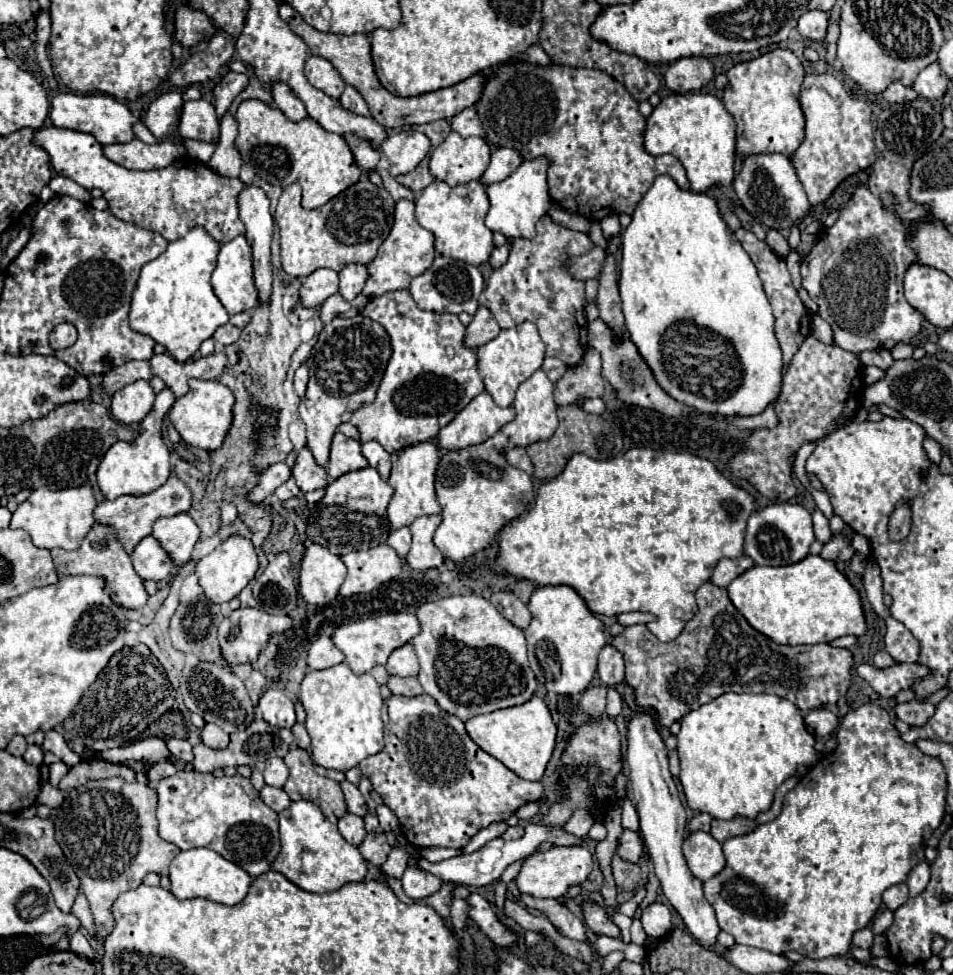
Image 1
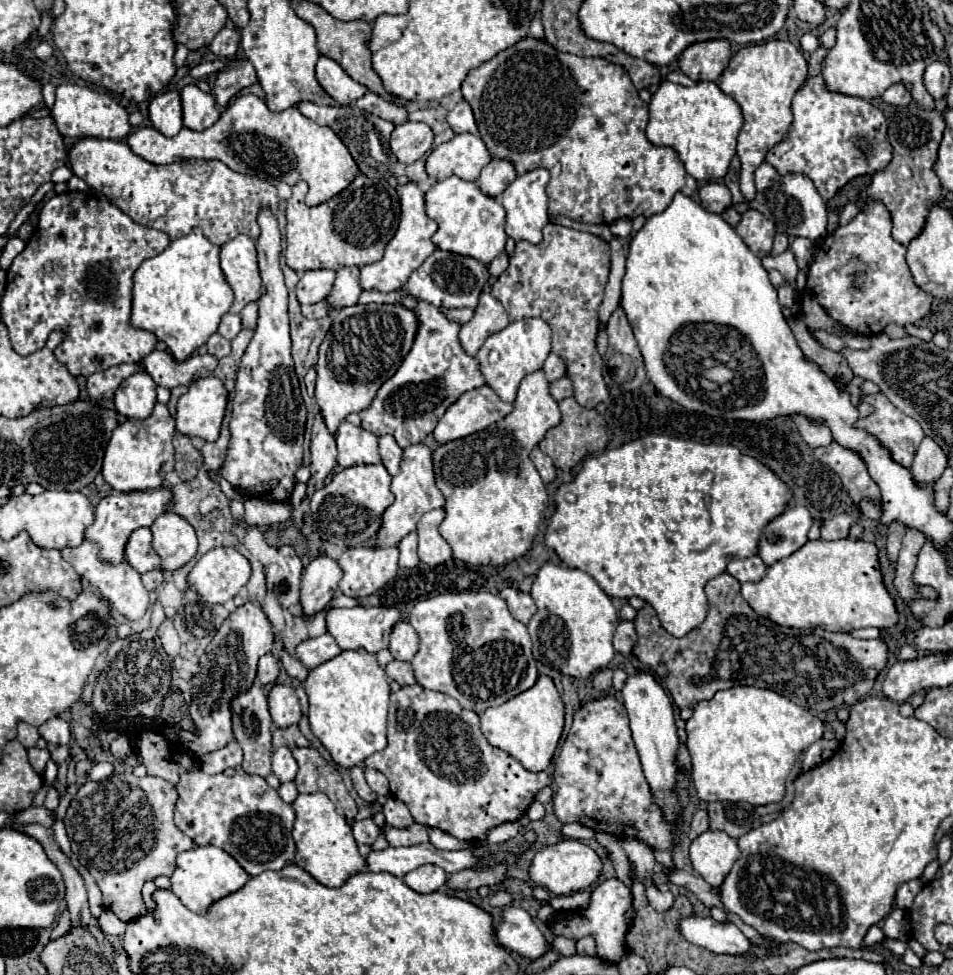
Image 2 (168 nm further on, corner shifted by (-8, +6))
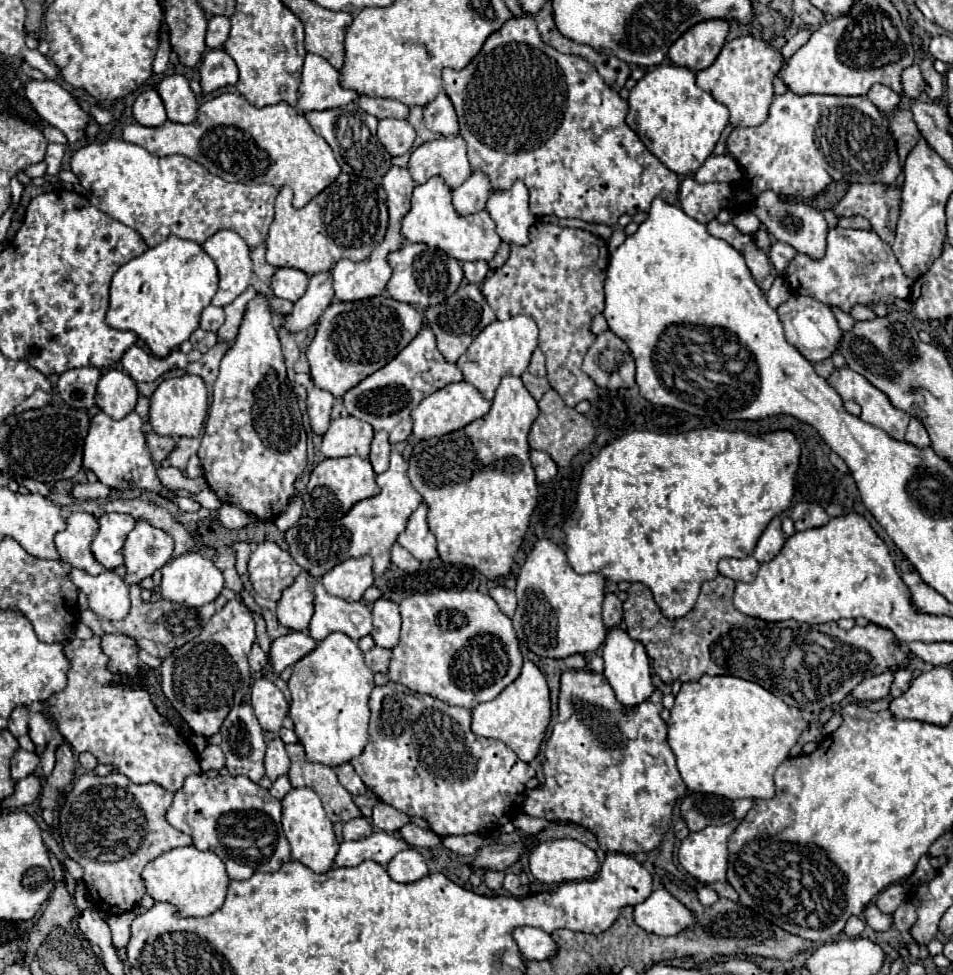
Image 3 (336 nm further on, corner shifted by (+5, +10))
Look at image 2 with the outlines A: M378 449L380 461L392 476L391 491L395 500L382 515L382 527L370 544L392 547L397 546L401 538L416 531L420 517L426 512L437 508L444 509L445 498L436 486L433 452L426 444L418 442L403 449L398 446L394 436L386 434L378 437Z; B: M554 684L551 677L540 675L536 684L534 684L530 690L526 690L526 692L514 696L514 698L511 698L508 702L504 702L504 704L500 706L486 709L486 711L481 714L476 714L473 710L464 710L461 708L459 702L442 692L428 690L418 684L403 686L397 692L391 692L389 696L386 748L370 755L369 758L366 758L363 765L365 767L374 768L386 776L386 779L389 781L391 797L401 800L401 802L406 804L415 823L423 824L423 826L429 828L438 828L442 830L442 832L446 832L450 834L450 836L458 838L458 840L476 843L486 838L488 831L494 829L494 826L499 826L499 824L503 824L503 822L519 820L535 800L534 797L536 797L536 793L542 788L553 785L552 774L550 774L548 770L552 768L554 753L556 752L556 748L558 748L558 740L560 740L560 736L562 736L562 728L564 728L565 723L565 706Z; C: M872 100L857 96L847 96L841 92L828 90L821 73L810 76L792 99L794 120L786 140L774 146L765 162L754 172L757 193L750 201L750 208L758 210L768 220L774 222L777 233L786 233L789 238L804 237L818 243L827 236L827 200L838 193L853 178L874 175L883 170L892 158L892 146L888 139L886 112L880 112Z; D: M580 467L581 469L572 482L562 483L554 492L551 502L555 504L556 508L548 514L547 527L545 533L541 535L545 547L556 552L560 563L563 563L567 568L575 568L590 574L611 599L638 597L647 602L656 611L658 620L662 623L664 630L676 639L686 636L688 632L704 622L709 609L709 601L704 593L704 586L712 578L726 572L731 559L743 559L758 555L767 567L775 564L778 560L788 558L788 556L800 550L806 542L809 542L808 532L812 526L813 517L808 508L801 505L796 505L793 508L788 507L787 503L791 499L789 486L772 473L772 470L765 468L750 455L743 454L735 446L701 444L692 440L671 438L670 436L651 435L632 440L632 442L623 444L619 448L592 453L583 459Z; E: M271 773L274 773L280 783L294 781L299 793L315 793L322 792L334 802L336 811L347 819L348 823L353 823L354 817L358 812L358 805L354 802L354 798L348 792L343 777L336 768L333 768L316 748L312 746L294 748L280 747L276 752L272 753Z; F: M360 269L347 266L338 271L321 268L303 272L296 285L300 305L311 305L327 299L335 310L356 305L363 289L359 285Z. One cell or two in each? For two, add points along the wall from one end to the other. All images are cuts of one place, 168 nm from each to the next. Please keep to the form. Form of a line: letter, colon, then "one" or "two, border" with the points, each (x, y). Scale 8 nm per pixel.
A: two, border (403, 449), (398, 472), (392, 477)
B: two, border (480, 714), (478, 716), (480, 731), (492, 745), (509, 753), (529, 771), (547, 771)
C: two, border (765, 161), (780, 173), (803, 173), (826, 201)
D: two, border (787, 506), (761, 530), (757, 541), (757, 554)
E: two, border (291, 750), (297, 764), (294, 780)
F: two, border (336, 271), (333, 285), (327, 294), (327, 298)

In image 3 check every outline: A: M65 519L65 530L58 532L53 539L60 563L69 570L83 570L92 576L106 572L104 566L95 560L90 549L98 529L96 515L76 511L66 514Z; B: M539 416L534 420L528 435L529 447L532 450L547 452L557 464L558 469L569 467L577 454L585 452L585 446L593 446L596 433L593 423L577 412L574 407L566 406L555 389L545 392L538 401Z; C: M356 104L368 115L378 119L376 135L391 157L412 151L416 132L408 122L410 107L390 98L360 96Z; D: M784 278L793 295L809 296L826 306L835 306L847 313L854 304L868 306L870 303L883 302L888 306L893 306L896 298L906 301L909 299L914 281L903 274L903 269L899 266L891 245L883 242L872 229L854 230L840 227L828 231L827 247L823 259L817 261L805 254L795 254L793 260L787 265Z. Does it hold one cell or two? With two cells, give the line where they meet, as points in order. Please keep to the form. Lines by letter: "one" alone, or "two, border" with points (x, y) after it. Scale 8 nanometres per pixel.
A: one
B: one
C: two, border (407, 119), (386, 117), (378, 120)
D: one

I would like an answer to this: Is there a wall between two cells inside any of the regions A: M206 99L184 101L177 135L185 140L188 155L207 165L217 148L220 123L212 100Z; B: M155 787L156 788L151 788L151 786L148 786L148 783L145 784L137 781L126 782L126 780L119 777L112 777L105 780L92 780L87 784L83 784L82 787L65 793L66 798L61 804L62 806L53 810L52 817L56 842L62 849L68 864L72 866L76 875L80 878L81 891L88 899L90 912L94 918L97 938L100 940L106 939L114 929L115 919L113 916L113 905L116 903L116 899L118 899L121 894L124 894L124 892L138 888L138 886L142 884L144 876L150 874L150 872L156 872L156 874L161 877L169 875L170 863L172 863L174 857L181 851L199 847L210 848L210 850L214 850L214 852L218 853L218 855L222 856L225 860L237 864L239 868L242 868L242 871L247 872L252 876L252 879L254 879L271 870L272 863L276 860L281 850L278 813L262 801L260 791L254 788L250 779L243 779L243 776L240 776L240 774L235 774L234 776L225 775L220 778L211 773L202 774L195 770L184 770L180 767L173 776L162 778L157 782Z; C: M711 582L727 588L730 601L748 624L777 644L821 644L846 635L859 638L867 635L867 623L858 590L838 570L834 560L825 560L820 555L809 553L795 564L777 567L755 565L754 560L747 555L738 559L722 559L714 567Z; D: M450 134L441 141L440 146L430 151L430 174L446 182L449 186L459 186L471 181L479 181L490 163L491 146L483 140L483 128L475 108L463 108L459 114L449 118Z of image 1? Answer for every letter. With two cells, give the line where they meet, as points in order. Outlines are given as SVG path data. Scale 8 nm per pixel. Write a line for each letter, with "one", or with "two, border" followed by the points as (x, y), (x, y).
A: two, border (185, 141), (189, 139), (216, 141)
B: two, border (155, 788), (158, 834), (173, 843), (180, 851)
C: two, border (754, 565), (738, 575), (727, 587)
D: two, border (451, 131), (458, 132), (464, 137), (482, 137)

